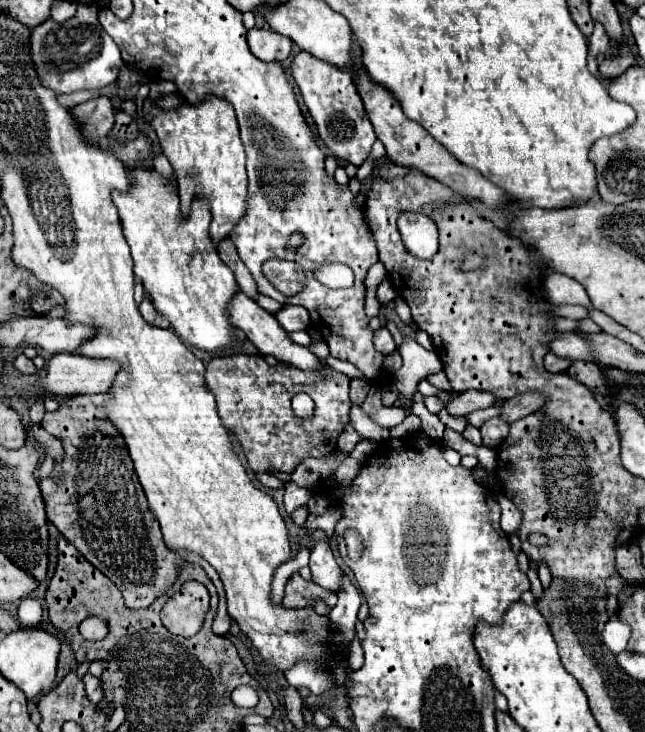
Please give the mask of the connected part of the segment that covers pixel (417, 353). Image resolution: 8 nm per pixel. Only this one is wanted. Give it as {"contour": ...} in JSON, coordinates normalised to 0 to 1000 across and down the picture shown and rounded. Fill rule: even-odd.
{"contour":[[[625,458],[625,466],[619,471],[619,485],[625,490],[622,504],[609,512],[616,534],[625,540],[628,548],[640,548],[640,540],[647,534],[647,523],[659,518],[668,510],[678,510],[687,504],[681,485],[656,477],[640,460]]]}

